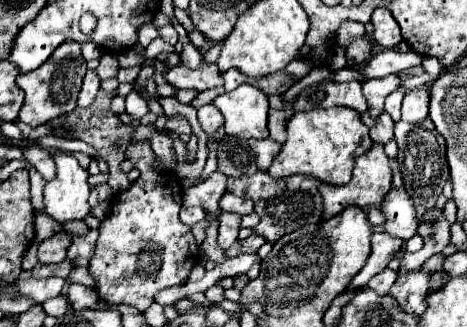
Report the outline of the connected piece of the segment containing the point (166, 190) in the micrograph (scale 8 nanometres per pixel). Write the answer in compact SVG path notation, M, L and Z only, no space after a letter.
M134 141L126 149L126 157L140 171L140 177L124 193L114 197L110 215L100 223L90 275L96 279L102 301L110 305L124 303L146 311L158 291L182 285L188 279L200 255L200 245L190 233L190 227L178 217L182 209L182 185L176 177L168 177L168 173L152 167L154 153L150 143Z

